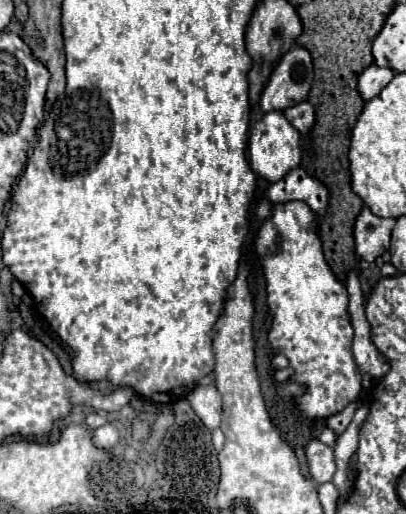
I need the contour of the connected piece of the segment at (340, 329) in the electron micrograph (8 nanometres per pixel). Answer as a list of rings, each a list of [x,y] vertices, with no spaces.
[[[295,200],[275,204],[269,220],[265,220],[265,224],[261,226],[255,244],[267,278],[267,304],[273,312],[269,342],[271,348],[279,354],[285,354],[289,358],[289,364],[295,368],[295,376],[291,380],[307,386],[307,392],[301,398],[297,398],[299,410],[307,418],[327,418],[331,414],[337,414],[347,404],[351,404],[361,392],[361,374],[357,372],[357,364],[351,354],[353,326],[347,312],[349,296],[345,284],[335,278],[335,274],[323,258],[317,226],[319,220],[305,202]]]

